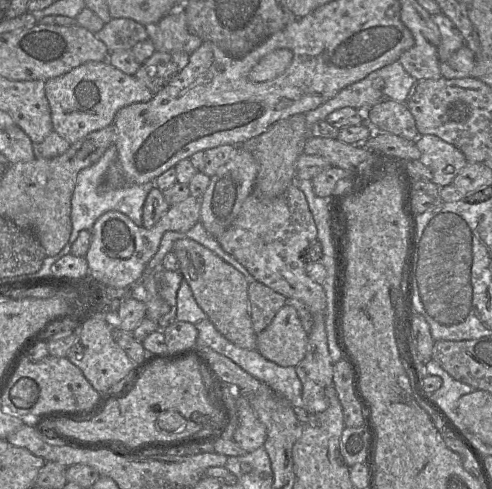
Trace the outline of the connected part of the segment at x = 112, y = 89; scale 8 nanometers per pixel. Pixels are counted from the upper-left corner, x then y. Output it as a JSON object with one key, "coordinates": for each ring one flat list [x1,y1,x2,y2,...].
{"coordinates":[[108,59,103,62,84,63,64,75,45,82,53,130,70,145,94,131,110,126,122,108,136,103,147,103,152,92,135,76,129,76,113,67]]}

